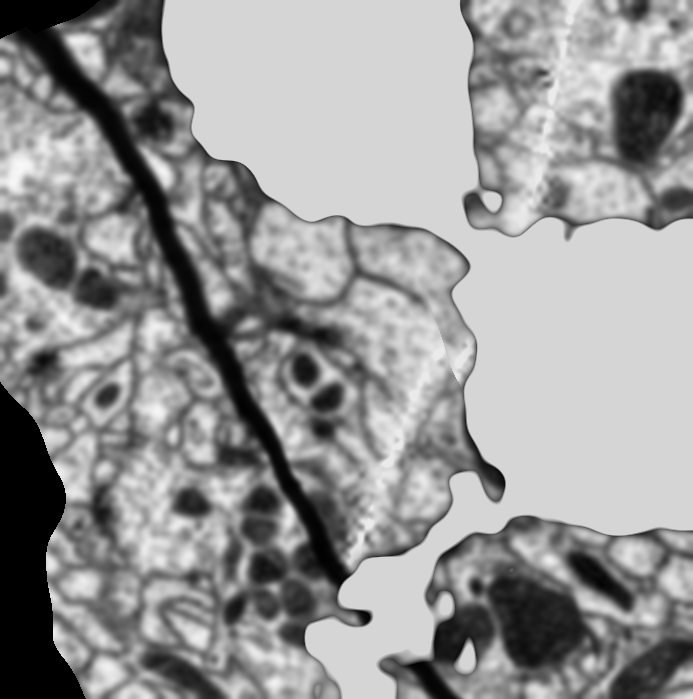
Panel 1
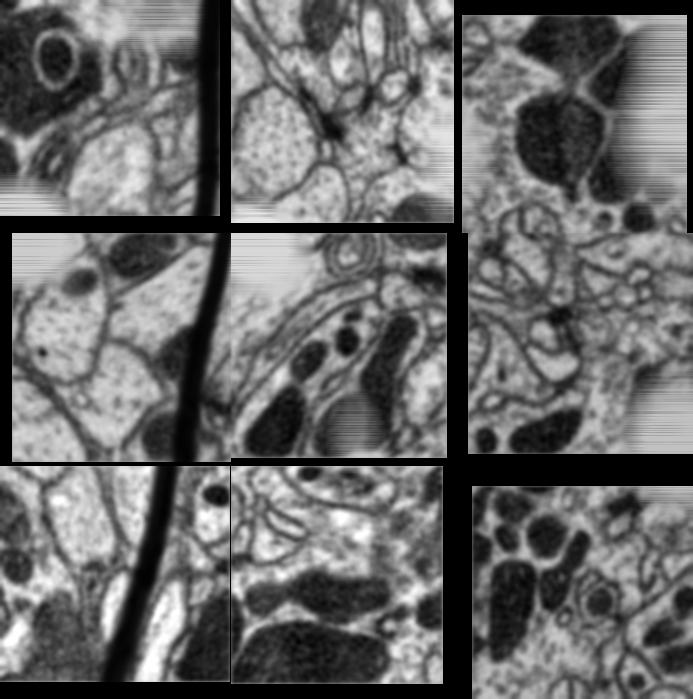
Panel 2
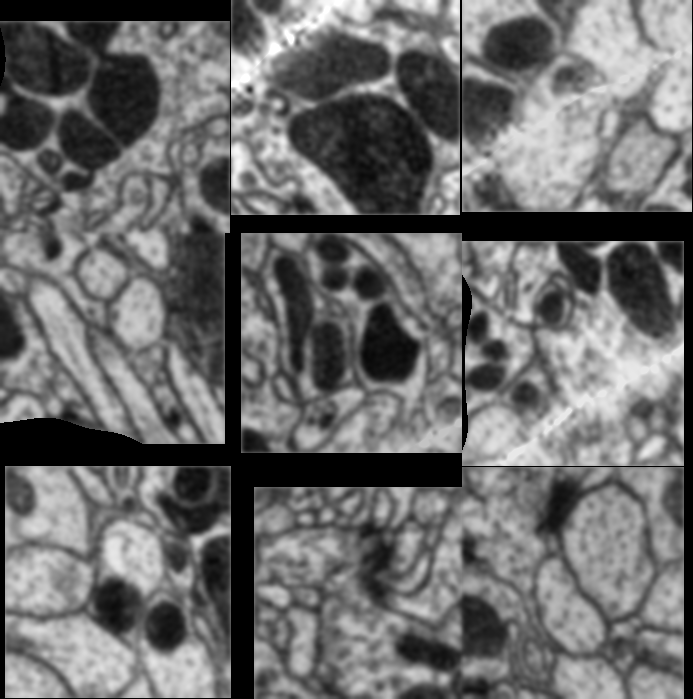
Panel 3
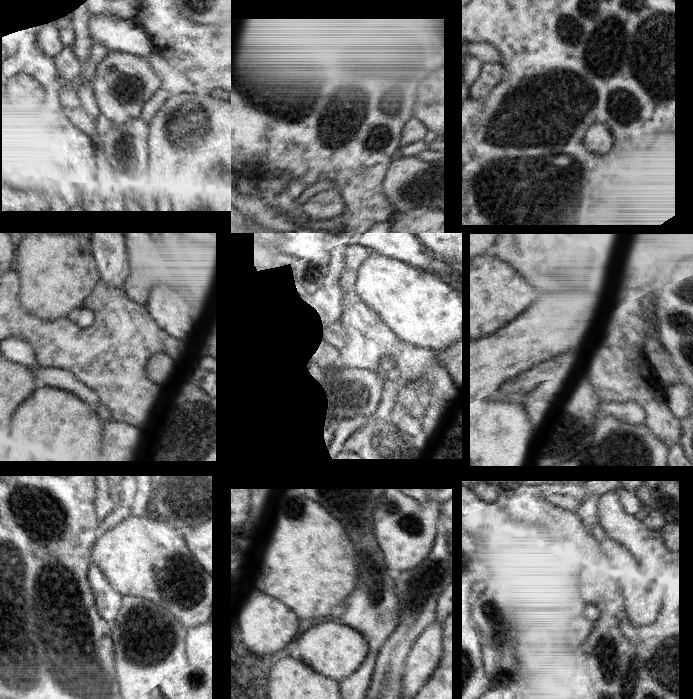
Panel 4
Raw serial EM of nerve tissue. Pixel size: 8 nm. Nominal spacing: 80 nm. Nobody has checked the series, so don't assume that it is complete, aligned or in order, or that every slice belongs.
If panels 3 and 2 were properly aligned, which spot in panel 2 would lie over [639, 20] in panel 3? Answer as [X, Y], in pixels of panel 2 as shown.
[102, 366]

